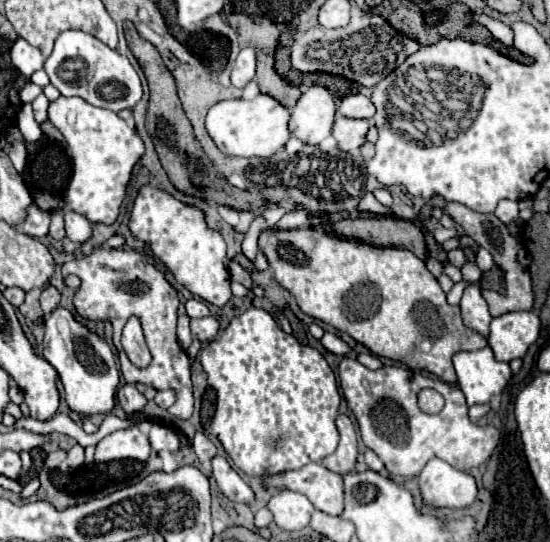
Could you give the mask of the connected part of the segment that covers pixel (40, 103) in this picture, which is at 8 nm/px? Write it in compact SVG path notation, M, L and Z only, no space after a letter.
M44 92L32 102L32 108L34 108L34 118L38 124L42 124L46 118L48 118L48 98L44 96Z

